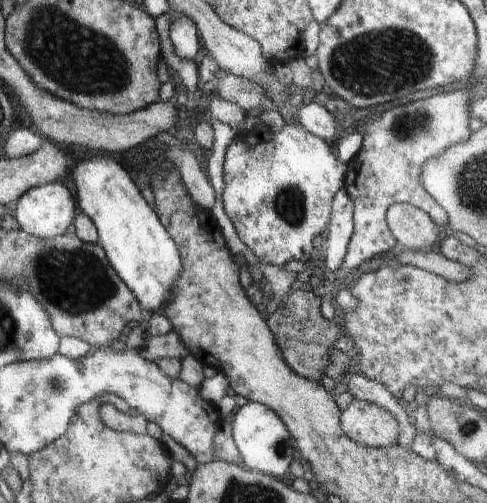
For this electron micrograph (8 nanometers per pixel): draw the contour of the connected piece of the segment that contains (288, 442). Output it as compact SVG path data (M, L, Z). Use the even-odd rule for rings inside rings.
M252 401L235 408L234 411L236 416L231 424L232 436L242 458L242 466L278 478L290 470L290 462L296 461L297 446L294 438L290 436L290 430L281 418L278 418L278 414L270 410L270 407Z

